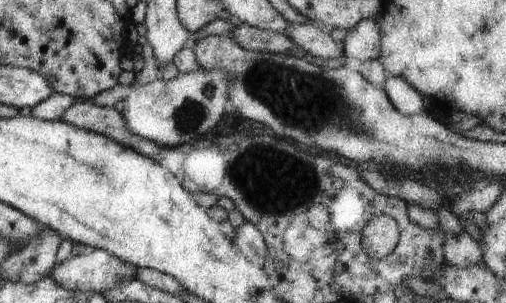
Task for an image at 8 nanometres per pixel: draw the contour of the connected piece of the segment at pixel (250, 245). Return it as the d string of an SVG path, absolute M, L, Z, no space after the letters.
M245 221L233 229L234 237L231 241L234 249L243 254L249 263L262 269L266 258L266 245L261 232L252 223Z

